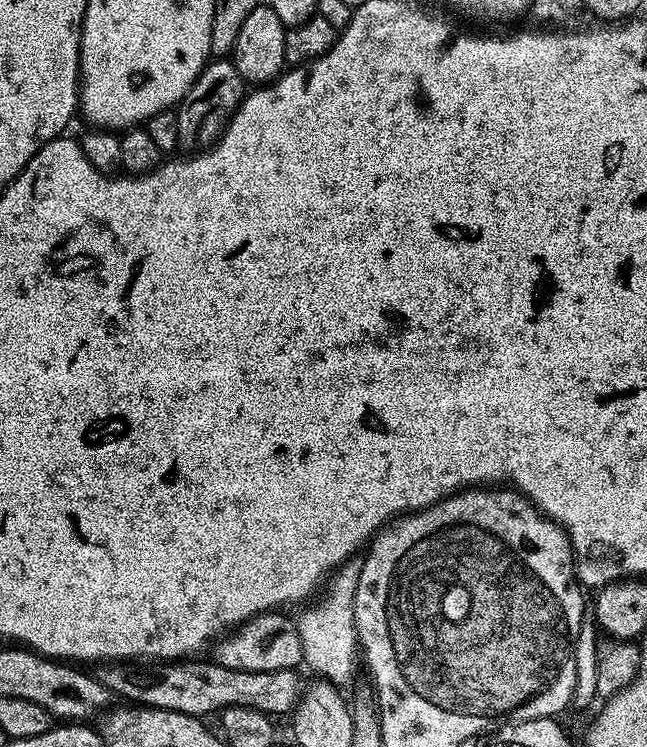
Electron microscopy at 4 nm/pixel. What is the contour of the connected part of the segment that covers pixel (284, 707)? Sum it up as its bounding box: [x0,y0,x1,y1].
[98,658,302,718]

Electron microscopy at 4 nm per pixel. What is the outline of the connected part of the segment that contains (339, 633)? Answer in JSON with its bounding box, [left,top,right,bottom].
[299,562,358,690]

